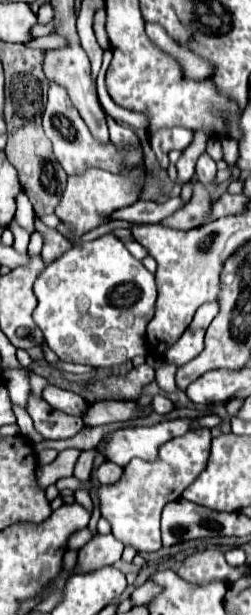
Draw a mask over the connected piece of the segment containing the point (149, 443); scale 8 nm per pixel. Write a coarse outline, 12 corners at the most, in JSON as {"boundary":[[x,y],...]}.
{"boundary":[[216,414],[106,434],[106,460],[156,460],[158,448],[194,426],[220,425]]}

